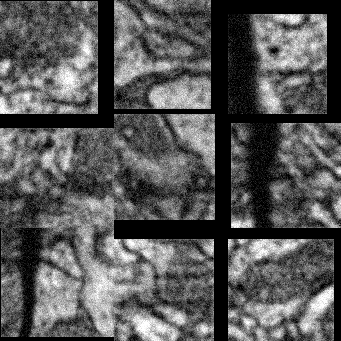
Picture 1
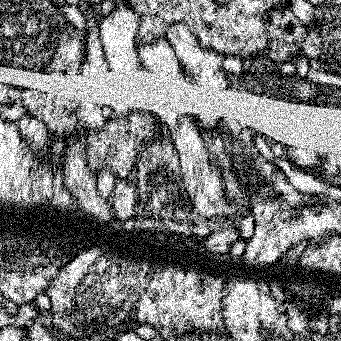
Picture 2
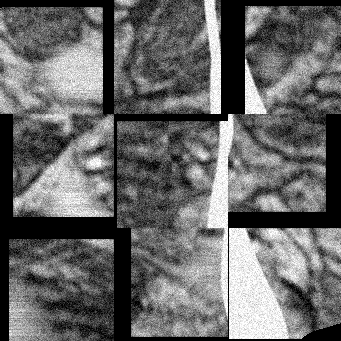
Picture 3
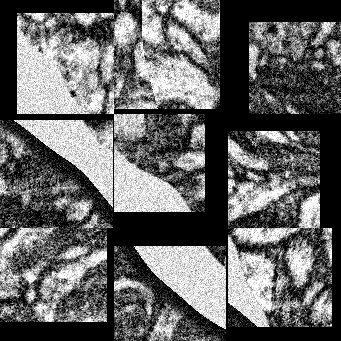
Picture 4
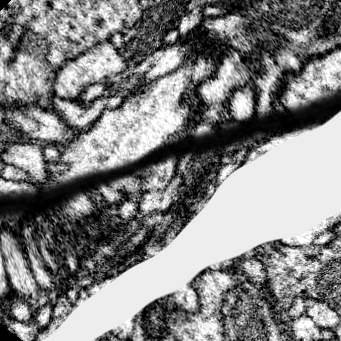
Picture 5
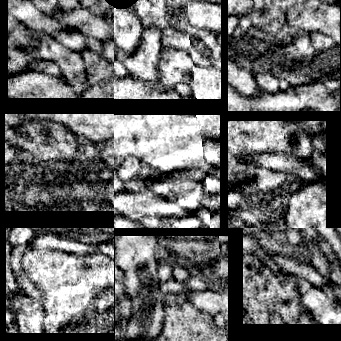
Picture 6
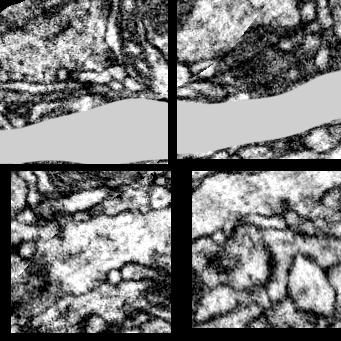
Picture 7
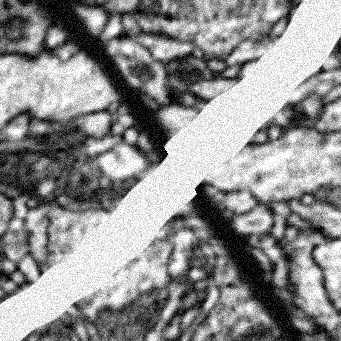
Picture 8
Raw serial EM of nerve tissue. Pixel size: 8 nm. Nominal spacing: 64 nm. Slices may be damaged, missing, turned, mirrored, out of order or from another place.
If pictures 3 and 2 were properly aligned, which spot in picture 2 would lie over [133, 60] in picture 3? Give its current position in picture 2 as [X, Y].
[144, 279]

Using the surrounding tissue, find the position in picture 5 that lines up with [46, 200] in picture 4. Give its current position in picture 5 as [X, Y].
[88, 234]

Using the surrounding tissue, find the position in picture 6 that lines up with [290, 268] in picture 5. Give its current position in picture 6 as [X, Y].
[175, 329]

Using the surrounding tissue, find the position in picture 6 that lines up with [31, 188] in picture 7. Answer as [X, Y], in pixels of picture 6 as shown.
[282, 208]

